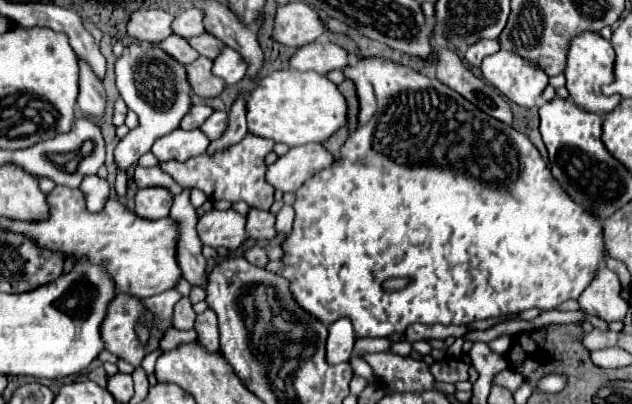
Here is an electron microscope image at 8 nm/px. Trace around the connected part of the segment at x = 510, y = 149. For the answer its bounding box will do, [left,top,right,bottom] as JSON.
[279,57,605,337]

